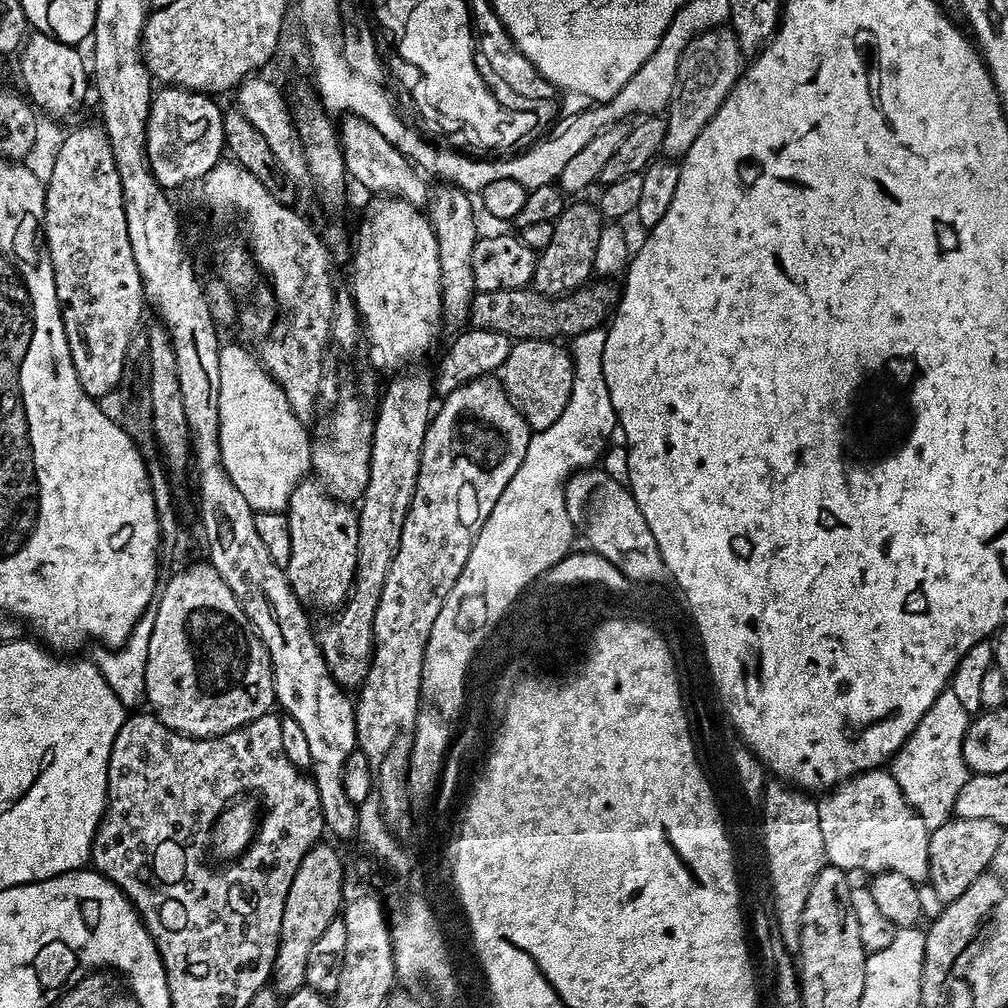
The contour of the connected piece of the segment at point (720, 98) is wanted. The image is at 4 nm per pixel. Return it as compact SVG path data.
M726 26L701 32L687 44L682 58L679 59L676 92L667 106L664 118L667 128L663 135L661 153L667 159L683 159L706 123L718 112L742 74L740 59L742 53L737 46L736 36Z

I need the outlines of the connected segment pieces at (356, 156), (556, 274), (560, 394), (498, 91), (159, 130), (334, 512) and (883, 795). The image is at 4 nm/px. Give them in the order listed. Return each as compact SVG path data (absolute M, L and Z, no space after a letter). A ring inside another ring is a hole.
M345 115L344 121L338 124L338 143L340 153L344 155L344 170L365 188L368 194L379 194L381 197L392 197L405 200L407 204L417 206L427 205L430 199L430 187L423 180L421 173L414 167L412 161L391 144L362 116ZM420 175L420 176L419 176Z
M569 203L565 206L562 214L552 224L553 234L550 242L545 249L538 252L531 287L543 296L555 298L567 296L589 283L594 276L593 268L601 227L602 217L595 203Z
M551 339L515 341L498 373L500 385L532 432L541 432L546 430L546 426L554 426L562 410L566 410L566 402L570 402L570 386L574 382L572 357L569 349L560 344L563 343Z
M485 10L474 24L474 70L480 72L482 82L494 94L498 106L502 110L526 109L526 106L538 106L540 98L558 98L558 89L534 67L527 58L518 50L515 42L508 37L504 25L496 19L496 13ZM520 96L520 98L512 98Z
M171 86L161 87L153 95L152 108L148 112L148 161L154 178L165 190L180 188L191 180L203 181L204 175L225 155L224 112L212 100L215 99L211 95Z
M305 478L294 486L288 499L286 515L290 522L290 562L286 575L292 592L301 604L316 608L336 610L343 605L352 592L352 583L356 581L356 563L358 562L358 512L351 503L336 500L328 494L323 484L315 478Z
M891 771L861 772L821 795L818 800L818 826L822 826L822 842L826 842L827 863L833 868L842 868L849 874L897 872L917 882L928 879L930 829L926 822L922 822L916 809L908 805Z

